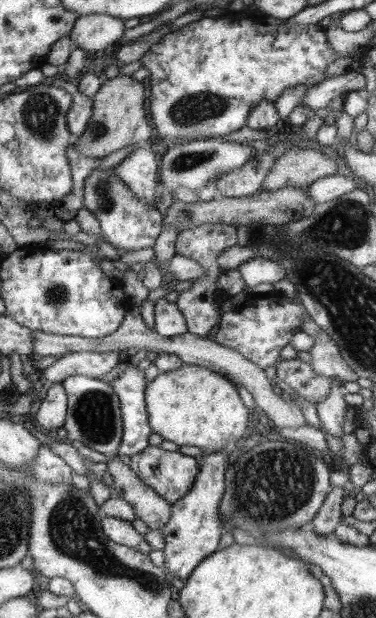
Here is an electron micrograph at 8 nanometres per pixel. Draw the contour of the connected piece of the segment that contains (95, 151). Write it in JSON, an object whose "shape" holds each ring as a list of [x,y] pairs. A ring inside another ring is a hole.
{"shape":[[[118,75],[103,81],[100,89],[92,97],[89,126],[79,136],[79,142],[76,142],[74,146],[79,154],[89,158],[102,158],[132,144],[147,144],[147,140],[153,136],[151,122],[145,110],[145,88],[141,81],[132,79],[130,76]]]}

